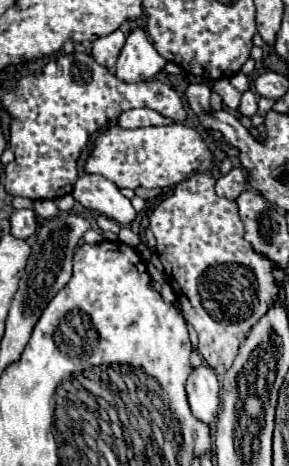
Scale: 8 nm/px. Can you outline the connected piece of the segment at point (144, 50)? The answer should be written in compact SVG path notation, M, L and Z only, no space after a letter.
M135 29L129 33L125 47L115 65L115 75L119 81L137 83L155 77L167 61L155 51L153 43L145 35L143 29Z

